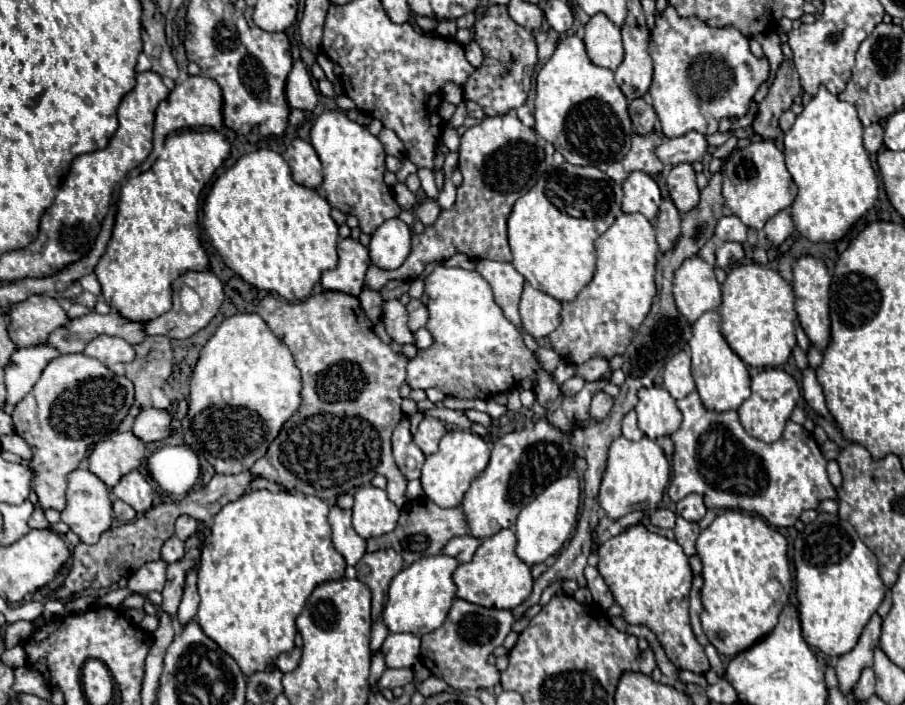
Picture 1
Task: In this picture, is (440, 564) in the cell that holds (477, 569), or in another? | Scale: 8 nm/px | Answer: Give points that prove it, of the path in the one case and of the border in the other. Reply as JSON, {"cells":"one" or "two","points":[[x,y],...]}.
{"cells":"two","points":[[457,597],[457,586],[454,582],[453,575],[456,571],[456,568],[458,568],[459,563]]}

